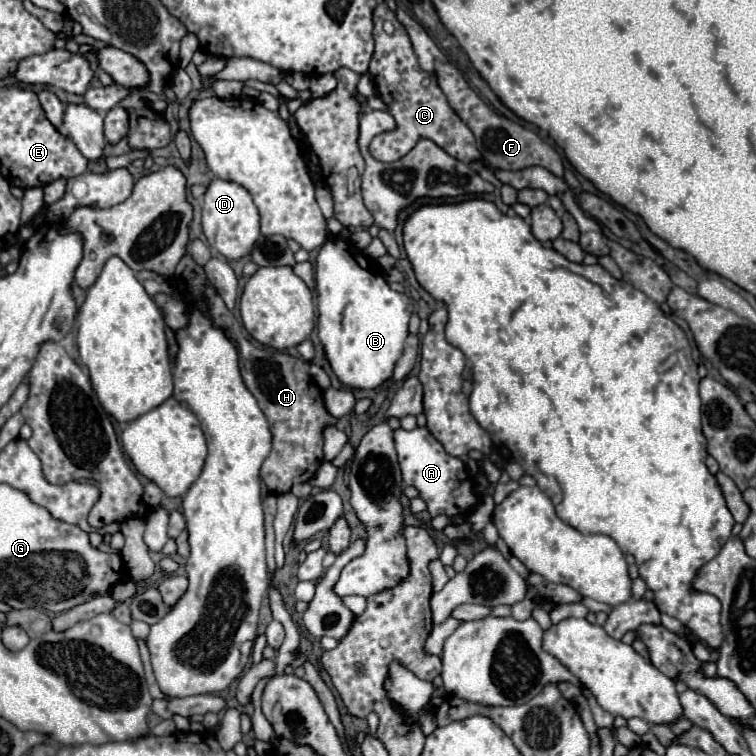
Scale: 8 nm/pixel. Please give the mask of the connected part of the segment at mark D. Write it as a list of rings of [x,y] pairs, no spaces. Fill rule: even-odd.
[[[213,179],[203,197],[202,231],[209,245],[227,259],[241,259],[259,237],[259,213],[249,191],[225,179]]]

